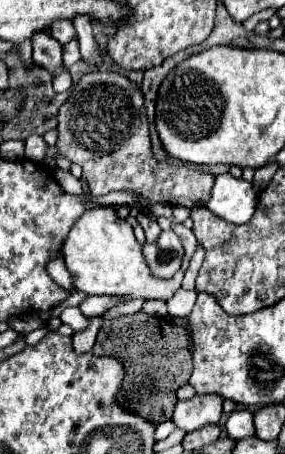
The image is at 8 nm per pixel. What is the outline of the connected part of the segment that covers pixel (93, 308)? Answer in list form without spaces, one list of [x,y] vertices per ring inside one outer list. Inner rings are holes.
[[[94,295],[94,297],[88,297],[82,305],[80,305],[80,311],[84,313],[84,315],[102,315],[104,311],[108,311],[108,309],[112,309],[112,307],[116,307],[116,305],[122,305],[122,303],[128,303],[130,299],[126,299],[126,297],[98,297],[98,295]]]

